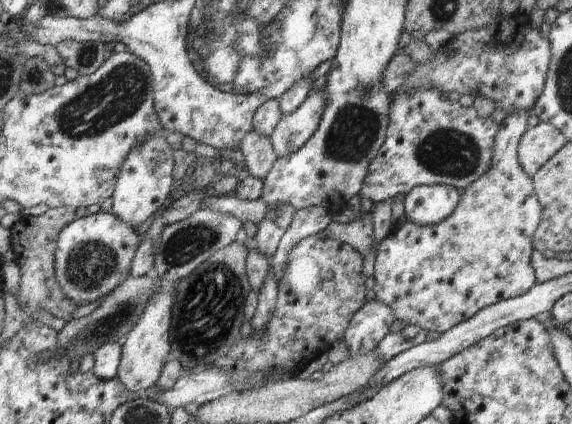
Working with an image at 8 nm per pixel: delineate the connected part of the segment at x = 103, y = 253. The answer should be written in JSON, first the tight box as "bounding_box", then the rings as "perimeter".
{"bounding_box":[55,211,140,306],"perimeter":[[[103,211],[68,224],[60,232],[55,251],[56,279],[60,288],[62,288],[62,292],[66,294],[66,298],[70,298],[74,304],[79,306],[87,305],[94,300],[98,300],[98,298],[105,297],[118,288],[126,278],[130,277],[130,266],[140,244],[138,235],[135,230],[128,228],[128,224],[120,222],[120,218]]]}

